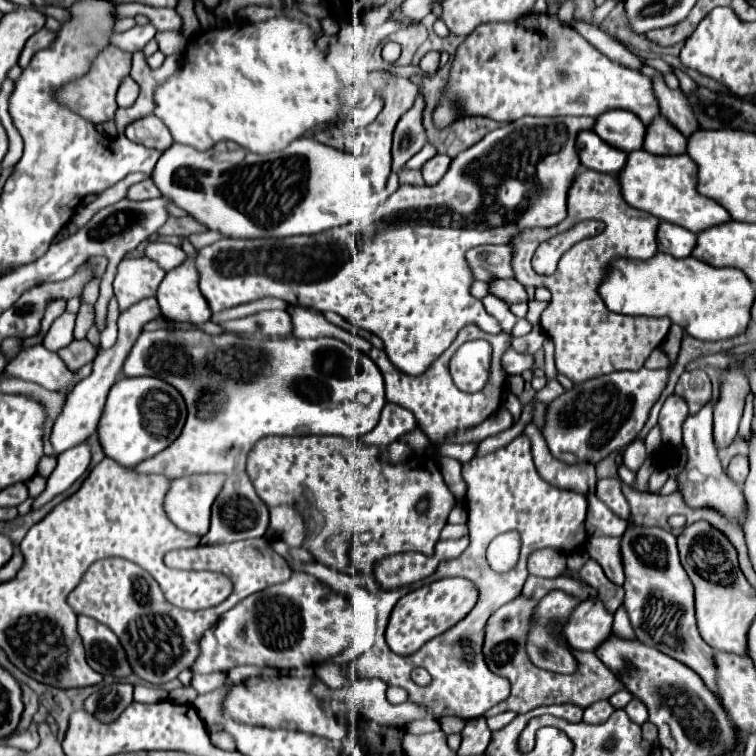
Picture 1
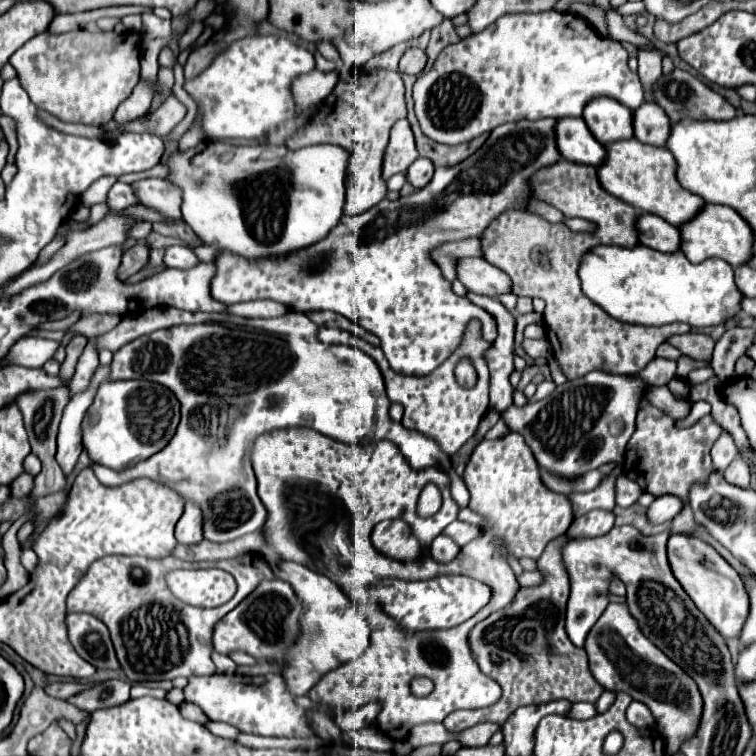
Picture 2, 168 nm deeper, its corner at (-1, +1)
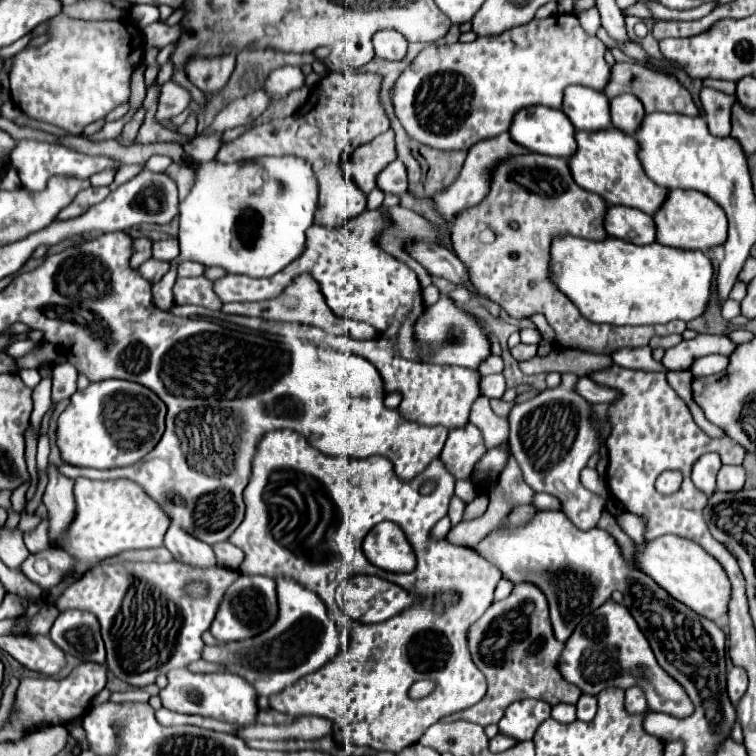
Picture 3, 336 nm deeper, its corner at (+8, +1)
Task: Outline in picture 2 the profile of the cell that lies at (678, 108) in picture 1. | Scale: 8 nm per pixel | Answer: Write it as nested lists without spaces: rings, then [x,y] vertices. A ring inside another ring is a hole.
[[[655,46],[637,48],[637,60],[639,60],[639,72],[637,74],[639,74],[641,84],[645,88],[645,100],[647,102],[653,102],[651,88],[661,76],[661,58],[663,58],[663,54]]]

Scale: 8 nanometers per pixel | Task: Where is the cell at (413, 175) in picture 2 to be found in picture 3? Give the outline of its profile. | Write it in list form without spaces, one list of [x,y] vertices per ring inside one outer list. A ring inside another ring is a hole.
[[[400,160],[388,164],[388,168],[382,170],[378,176],[378,188],[384,192],[392,192],[392,194],[404,194],[408,190],[406,166]]]

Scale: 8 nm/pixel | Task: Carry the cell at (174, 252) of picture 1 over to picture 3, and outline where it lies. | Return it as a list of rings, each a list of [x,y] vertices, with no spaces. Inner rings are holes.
[[[184,260],[178,264],[178,276],[200,276],[204,272],[204,266],[192,260]]]

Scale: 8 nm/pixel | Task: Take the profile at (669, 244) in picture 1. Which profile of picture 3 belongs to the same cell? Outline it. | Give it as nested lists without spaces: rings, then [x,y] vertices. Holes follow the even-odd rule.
[[[610,206],[604,224],[606,224],[606,232],[614,238],[640,244],[640,246],[656,242],[656,224],[652,216],[636,208]]]

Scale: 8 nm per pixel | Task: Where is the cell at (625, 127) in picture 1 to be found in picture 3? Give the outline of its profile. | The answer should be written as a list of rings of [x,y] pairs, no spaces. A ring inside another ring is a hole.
[[[568,86],[562,112],[570,118],[574,128],[582,132],[600,132],[612,126],[610,100],[586,86]]]

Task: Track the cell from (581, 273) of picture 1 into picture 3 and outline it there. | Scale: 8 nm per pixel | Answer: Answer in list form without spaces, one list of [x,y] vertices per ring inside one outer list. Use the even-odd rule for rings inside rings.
[[[542,154],[508,158],[496,172],[496,178],[492,178],[488,198],[480,206],[464,210],[452,224],[452,248],[468,266],[470,282],[480,294],[498,302],[514,318],[528,318],[536,312],[544,314],[556,332],[556,344],[562,348],[610,356],[620,348],[648,346],[652,336],[682,334],[686,330],[682,320],[672,320],[662,326],[592,324],[550,280],[552,240],[558,236],[578,236],[602,242],[608,236],[604,228],[606,210],[608,204],[598,194],[574,182],[566,158]],[[512,222],[516,222],[518,228],[512,228]]]

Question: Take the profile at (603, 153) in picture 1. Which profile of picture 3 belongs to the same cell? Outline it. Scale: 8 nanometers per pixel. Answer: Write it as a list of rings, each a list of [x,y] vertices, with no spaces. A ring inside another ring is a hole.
[[[548,106],[524,110],[524,114],[516,114],[510,134],[530,152],[560,158],[576,154],[576,128],[562,110],[552,110]]]

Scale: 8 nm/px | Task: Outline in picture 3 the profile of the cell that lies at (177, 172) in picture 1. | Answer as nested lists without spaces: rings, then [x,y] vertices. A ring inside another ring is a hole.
[[[270,156],[270,158],[264,158],[264,160],[248,160],[248,162],[232,162],[232,164],[226,164],[226,162],[220,162],[220,160],[210,160],[210,162],[200,162],[194,168],[194,172],[196,172],[194,186],[192,186],[190,194],[184,200],[180,200],[180,204],[178,204],[178,210],[180,210],[180,234],[178,234],[180,256],[174,262],[194,260],[194,262],[200,262],[204,266],[220,266],[220,268],[224,268],[226,272],[232,272],[232,274],[274,276],[276,272],[280,272],[284,266],[288,266],[292,260],[296,260],[304,252],[306,230],[314,224],[314,214],[318,210],[318,194],[320,194],[320,184],[318,184],[316,174],[314,174],[308,160],[304,160],[300,156]]]

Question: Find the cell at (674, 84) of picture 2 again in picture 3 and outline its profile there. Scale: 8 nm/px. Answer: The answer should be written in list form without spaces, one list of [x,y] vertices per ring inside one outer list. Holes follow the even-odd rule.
[[[640,62],[614,64],[612,66],[612,82],[608,84],[608,90],[604,94],[608,98],[614,98],[618,94],[634,94],[644,104],[648,114],[652,114],[652,112],[678,112],[678,114],[686,114],[686,116],[700,116],[700,110],[694,104],[692,94],[678,82],[676,76],[656,70],[656,68],[648,68]]]

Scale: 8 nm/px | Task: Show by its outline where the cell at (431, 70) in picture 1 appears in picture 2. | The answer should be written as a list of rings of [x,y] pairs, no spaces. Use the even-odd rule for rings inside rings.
[[[407,48],[401,62],[399,62],[399,72],[405,74],[421,74],[427,64],[427,56],[421,48]]]

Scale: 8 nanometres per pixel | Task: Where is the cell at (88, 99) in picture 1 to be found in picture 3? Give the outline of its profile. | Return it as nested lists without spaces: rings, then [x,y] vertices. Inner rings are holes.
[[[58,14],[52,20],[50,34],[52,38],[46,44],[38,48],[26,48],[18,52],[16,56],[12,56],[10,94],[14,104],[18,104],[18,108],[26,116],[60,126],[72,134],[80,134],[84,126],[104,118],[116,106],[128,102],[130,74],[142,62],[142,54],[144,54],[142,36],[140,36],[140,30],[136,30],[134,24],[128,24],[128,22],[110,22],[110,20],[84,22],[84,20],[66,18],[62,14]]]

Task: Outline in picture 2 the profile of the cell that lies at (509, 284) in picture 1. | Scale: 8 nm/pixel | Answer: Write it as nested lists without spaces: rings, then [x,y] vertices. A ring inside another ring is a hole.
[[[463,258],[457,262],[457,280],[469,292],[485,294],[491,298],[503,292],[511,292],[509,276],[505,276],[495,266],[489,266],[489,262],[483,258]]]

